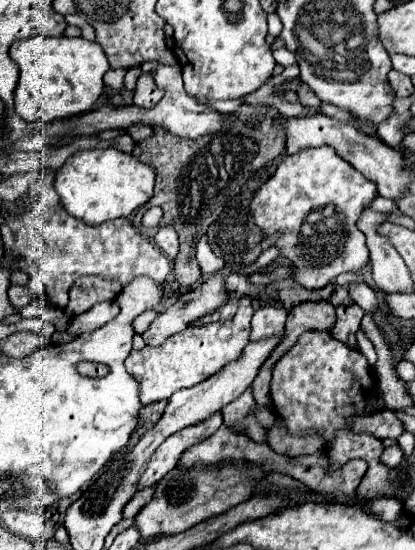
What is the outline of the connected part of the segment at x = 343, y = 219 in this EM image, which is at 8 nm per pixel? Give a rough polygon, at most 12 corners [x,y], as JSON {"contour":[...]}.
{"contour":[[330,146],[286,156],[250,202],[292,278],[316,290],[368,264],[356,228],[376,184]]}

